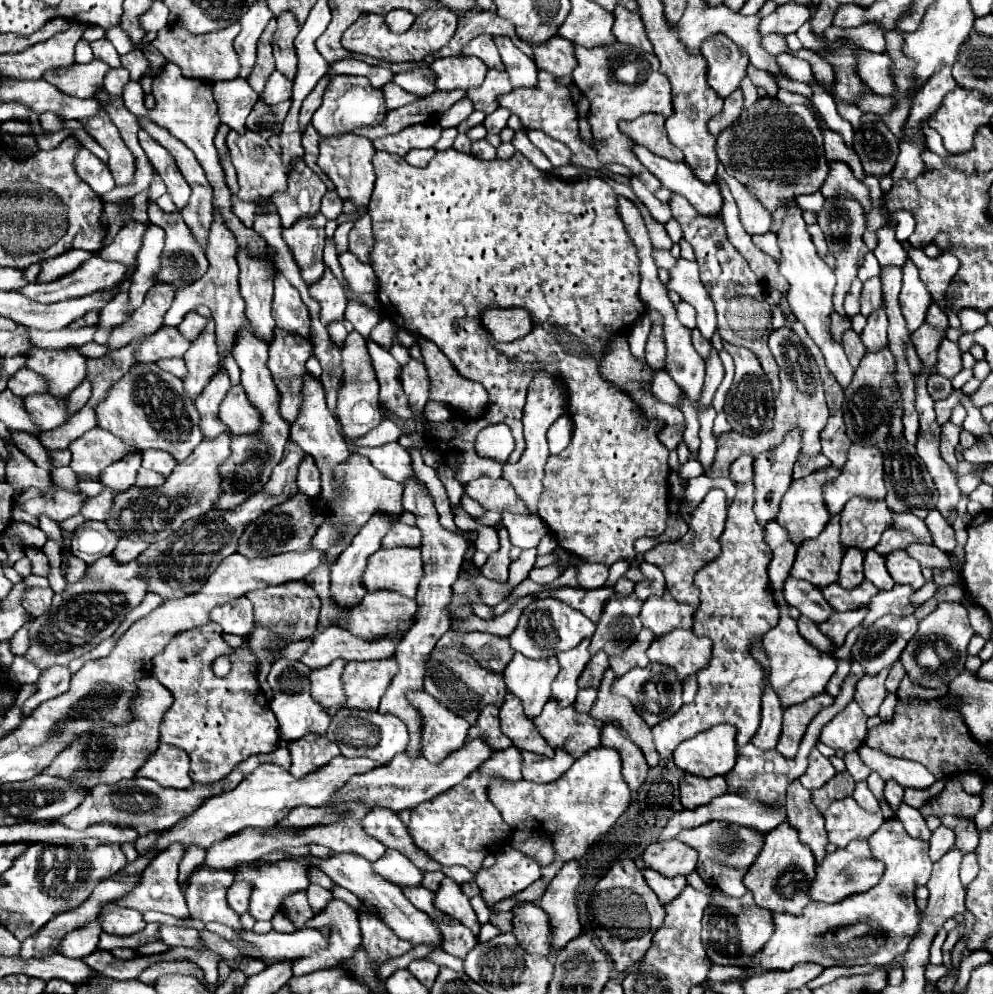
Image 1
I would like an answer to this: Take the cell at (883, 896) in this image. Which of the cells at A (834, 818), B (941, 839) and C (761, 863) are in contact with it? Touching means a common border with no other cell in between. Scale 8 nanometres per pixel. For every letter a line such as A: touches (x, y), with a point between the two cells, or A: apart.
A: touches (876, 829)
B: touches (929, 853)
C: touches (793, 914)

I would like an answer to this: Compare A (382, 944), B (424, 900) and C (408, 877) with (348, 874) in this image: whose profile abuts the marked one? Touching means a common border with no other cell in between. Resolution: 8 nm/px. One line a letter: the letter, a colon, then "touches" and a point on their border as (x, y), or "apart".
A: touches (386, 923)
B: touches (413, 904)
C: touches (383, 876)

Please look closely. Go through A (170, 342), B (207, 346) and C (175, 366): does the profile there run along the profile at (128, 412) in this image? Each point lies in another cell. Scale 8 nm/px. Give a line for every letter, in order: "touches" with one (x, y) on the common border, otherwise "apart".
A: touches (146, 362)
B: touches (186, 391)
C: touches (168, 371)

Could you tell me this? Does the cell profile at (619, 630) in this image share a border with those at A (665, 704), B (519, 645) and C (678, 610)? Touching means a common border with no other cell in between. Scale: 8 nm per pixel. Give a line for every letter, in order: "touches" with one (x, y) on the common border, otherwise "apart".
A: apart
B: touches (594, 630)
C: touches (639, 614)

